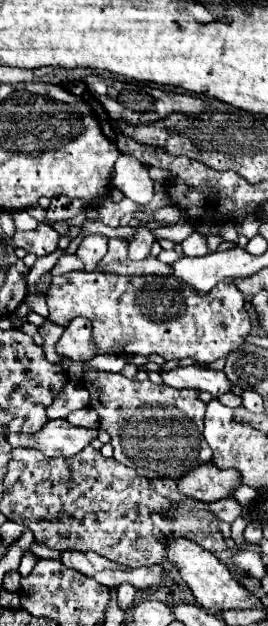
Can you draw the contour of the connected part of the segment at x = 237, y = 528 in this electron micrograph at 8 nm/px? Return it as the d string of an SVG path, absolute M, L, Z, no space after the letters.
M238 517L238 519L232 523L232 539L236 541L238 547L242 547L242 543L244 543L244 535L242 535L242 531L244 531L246 525L248 525L248 523L244 521L244 517Z

